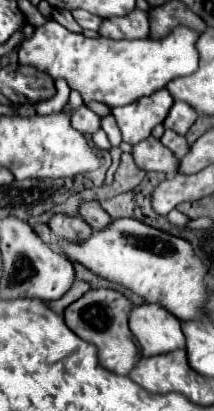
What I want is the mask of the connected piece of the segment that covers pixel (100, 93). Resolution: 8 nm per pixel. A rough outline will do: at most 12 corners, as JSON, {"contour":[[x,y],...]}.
{"contour":[[48,20],[22,66],[114,108],[198,68],[198,34],[92,40]]}

